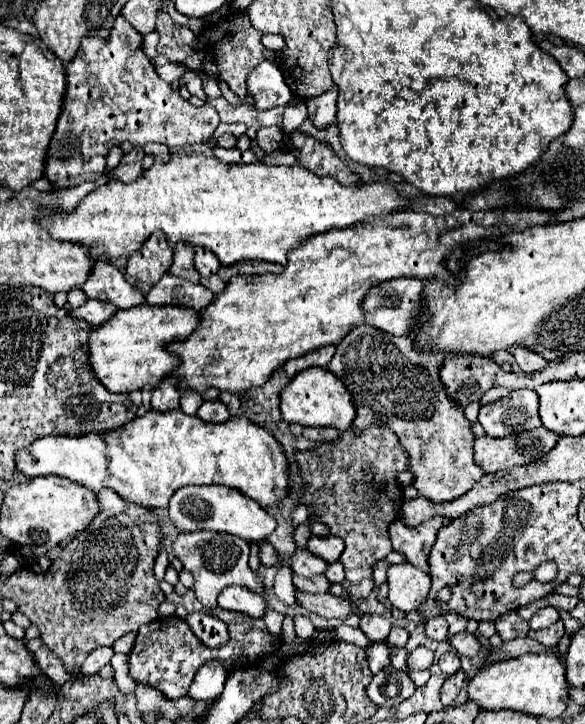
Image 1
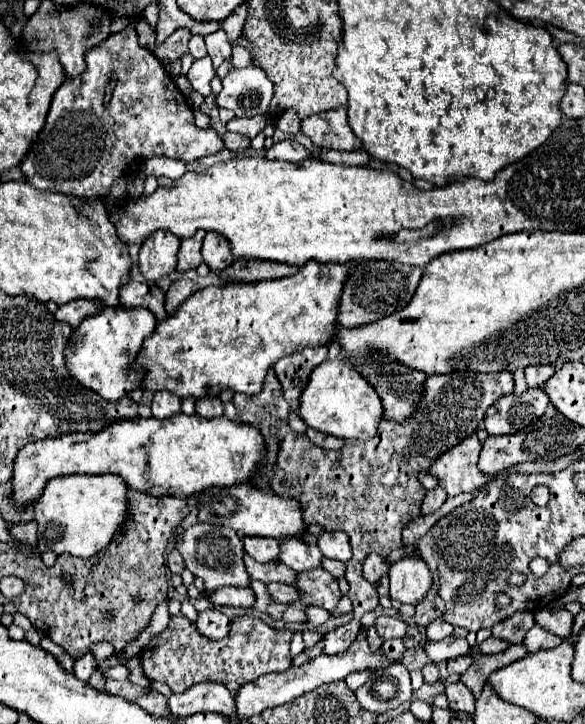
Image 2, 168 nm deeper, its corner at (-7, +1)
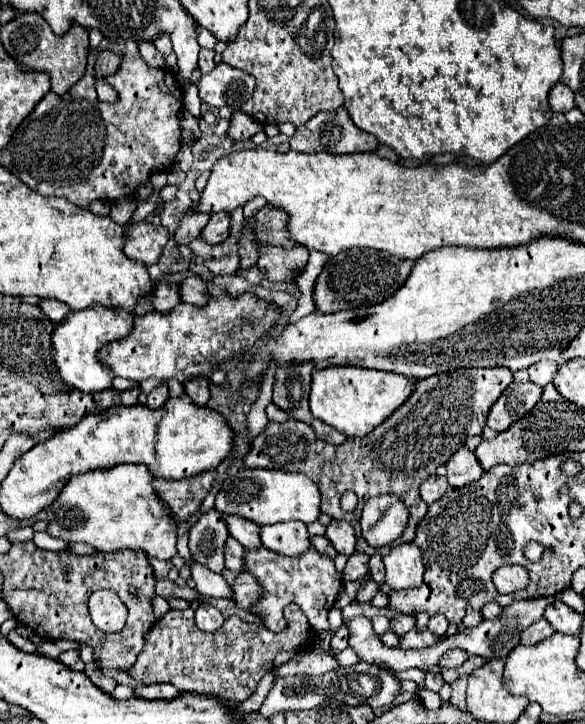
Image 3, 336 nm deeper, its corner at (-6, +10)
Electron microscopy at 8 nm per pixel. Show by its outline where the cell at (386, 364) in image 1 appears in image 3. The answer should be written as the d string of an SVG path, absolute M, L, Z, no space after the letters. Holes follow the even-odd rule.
M462 446L456 454L452 454L452 458L446 462L446 478L450 486L466 486L472 484L474 480L478 480L484 470L478 464L476 456L472 450L468 450L466 446Z

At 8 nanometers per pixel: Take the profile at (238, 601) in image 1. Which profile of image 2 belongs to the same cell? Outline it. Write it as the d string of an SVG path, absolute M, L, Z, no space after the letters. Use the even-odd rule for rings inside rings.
M219 587L217 591L213 591L213 595L209 595L209 601L215 607L221 607L221 605L253 607L255 595L249 587L245 587L245 589L241 589L241 587Z

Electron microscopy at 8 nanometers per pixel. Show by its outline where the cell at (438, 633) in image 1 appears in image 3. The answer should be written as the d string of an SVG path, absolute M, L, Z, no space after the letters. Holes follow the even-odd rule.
M436 614L436 616L432 616L430 622L428 622L428 630L430 630L432 634L444 636L446 630L448 630L448 620L446 620L446 616L444 616L444 614Z

